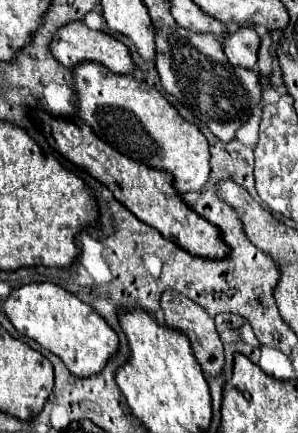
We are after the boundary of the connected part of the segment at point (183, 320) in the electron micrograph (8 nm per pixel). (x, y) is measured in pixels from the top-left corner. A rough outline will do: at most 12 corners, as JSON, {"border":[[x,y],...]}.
{"border":[[176,290],[162,294],[168,328],[188,336],[204,374],[218,376],[224,348],[214,320]]}

